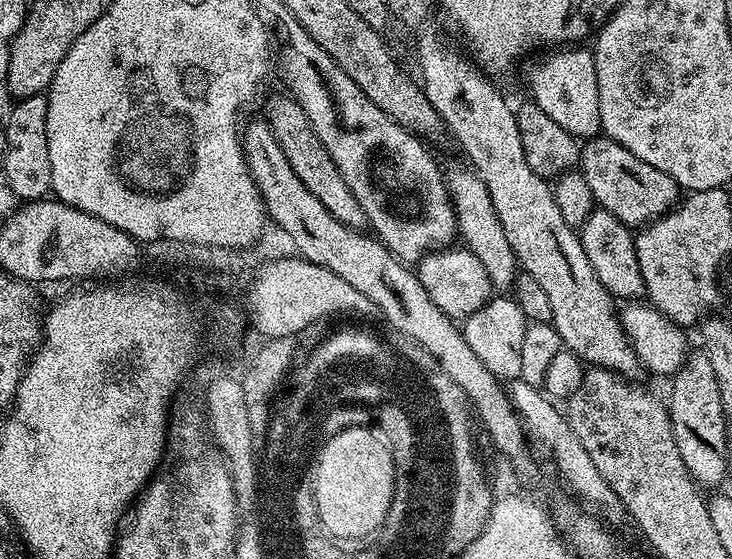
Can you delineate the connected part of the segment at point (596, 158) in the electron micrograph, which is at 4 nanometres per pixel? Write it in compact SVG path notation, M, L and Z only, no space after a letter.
M603 134L589 139L581 147L578 171L586 178L593 201L629 226L651 224L653 220L671 212L682 192L670 174L650 166L650 162L642 162L642 158L634 158L630 150Z

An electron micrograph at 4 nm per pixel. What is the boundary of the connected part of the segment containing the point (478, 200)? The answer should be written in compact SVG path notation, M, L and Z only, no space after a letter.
M456 166L445 171L445 191L455 210L457 235L463 238L463 245L475 254L480 263L484 265L489 282L495 291L509 291L518 275L518 261L510 246L506 232L498 221L497 212L490 202L489 192L479 175L469 167Z

